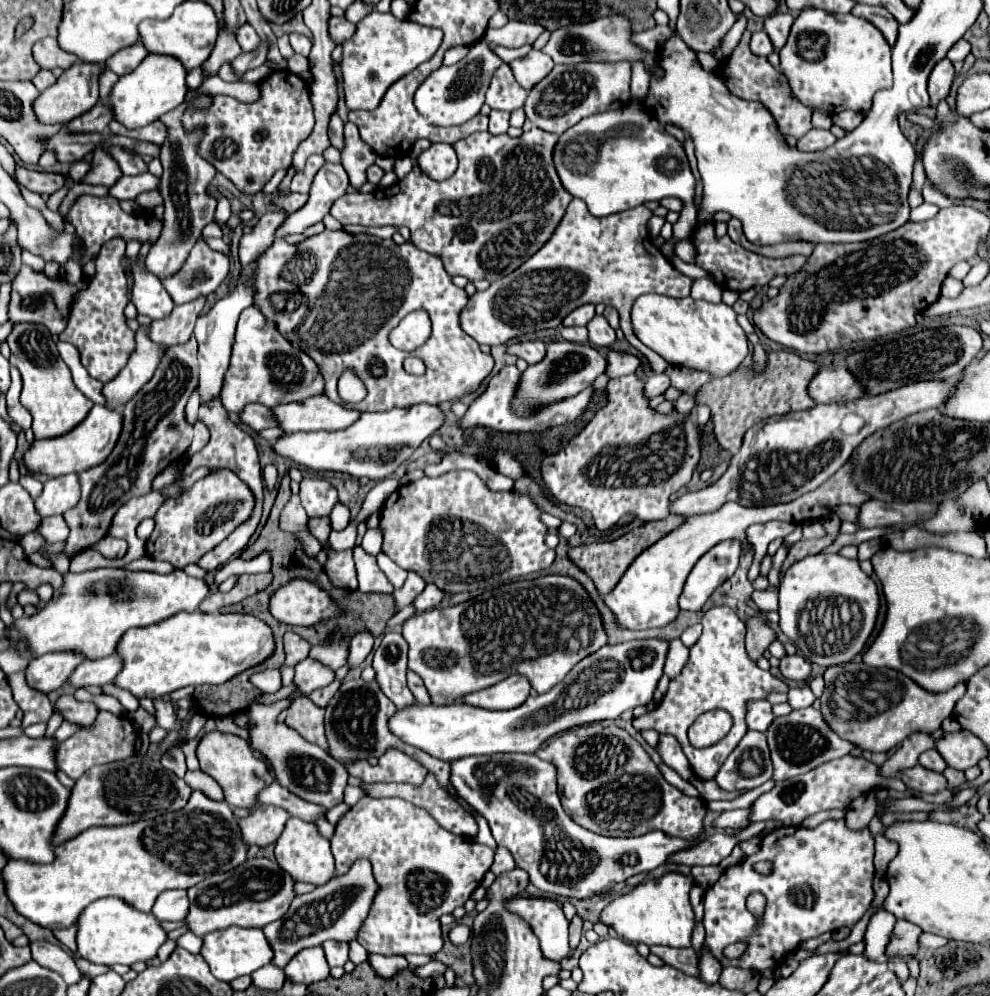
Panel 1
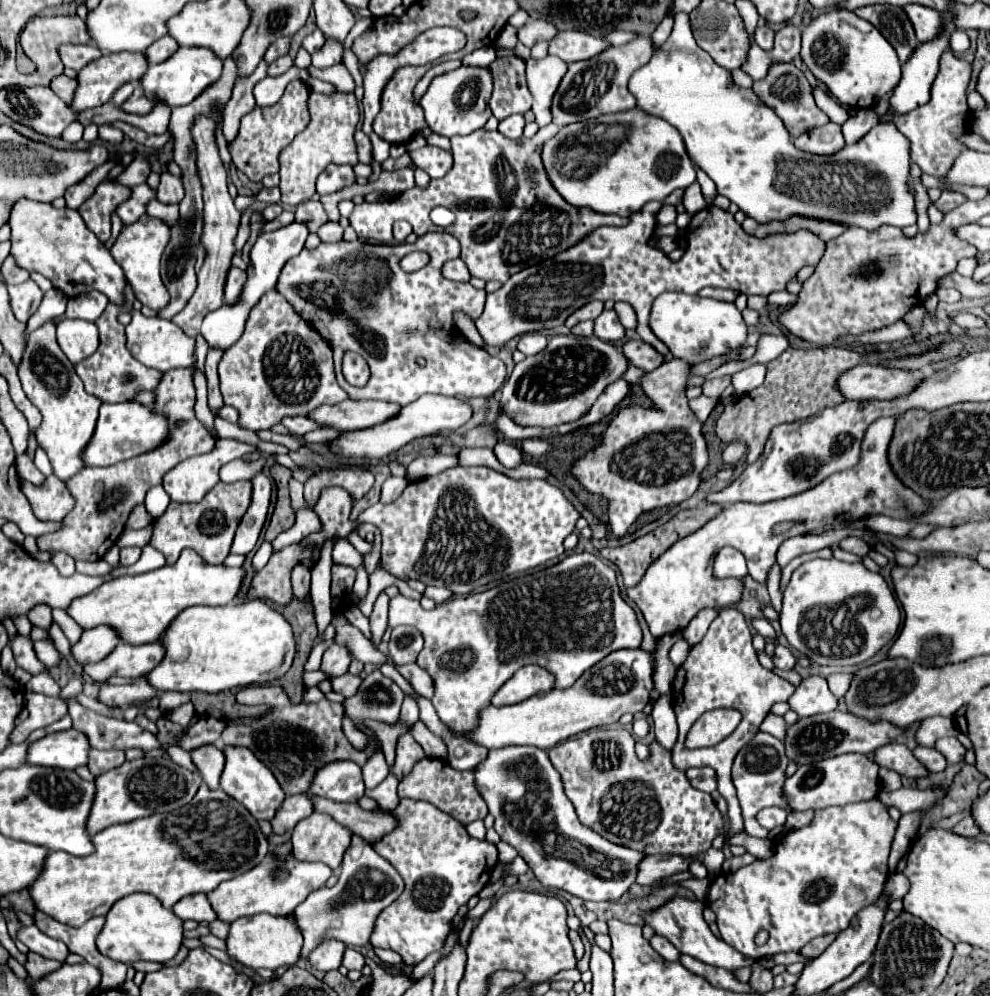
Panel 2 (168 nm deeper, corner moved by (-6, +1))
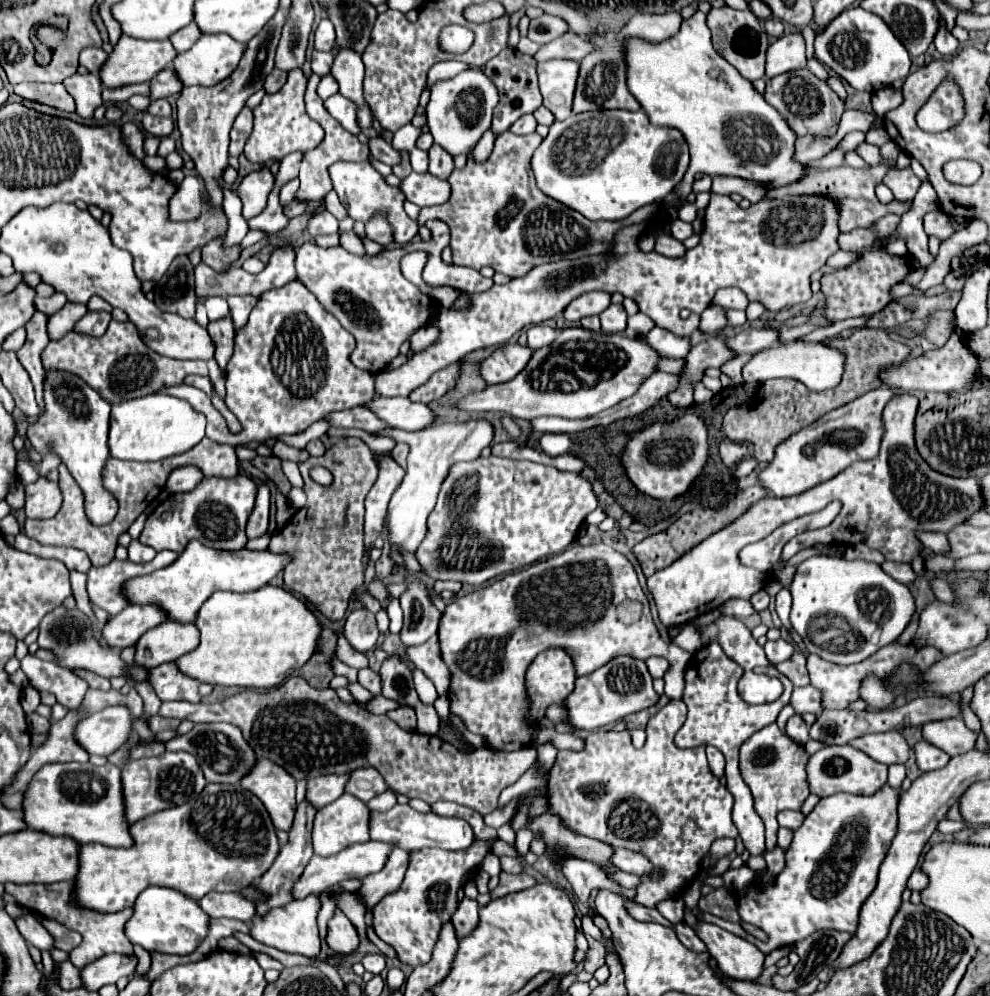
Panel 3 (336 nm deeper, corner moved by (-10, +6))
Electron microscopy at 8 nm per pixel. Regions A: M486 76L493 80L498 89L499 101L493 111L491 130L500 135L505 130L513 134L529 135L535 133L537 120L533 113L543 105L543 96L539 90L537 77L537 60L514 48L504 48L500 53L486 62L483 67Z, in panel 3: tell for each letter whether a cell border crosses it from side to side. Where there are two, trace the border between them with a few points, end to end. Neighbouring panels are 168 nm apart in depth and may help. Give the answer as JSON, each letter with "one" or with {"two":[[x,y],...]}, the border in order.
{"A":{"two":[[532,113],[523,113],[509,129]]}}

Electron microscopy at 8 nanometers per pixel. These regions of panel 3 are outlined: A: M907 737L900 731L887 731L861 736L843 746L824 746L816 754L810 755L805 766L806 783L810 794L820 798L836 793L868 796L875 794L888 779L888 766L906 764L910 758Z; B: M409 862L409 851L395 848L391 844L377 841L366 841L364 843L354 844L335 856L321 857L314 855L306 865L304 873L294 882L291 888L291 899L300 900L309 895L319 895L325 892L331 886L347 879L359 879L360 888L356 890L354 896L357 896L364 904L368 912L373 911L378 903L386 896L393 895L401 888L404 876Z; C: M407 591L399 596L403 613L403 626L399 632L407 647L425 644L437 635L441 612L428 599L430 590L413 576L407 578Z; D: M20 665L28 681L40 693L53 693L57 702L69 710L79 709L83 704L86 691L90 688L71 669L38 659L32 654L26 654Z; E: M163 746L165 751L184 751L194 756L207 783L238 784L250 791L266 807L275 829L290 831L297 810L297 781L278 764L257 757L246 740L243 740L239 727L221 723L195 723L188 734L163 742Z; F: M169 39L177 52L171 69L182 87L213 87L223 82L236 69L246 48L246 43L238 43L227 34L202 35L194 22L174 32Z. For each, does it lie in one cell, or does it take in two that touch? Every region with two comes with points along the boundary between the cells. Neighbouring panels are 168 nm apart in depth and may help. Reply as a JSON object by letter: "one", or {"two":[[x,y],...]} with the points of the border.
{"A":{"two":[[848,744],[861,749],[877,761],[888,765]]},"B":{"two":[[394,847],[386,856],[385,862],[380,869],[367,873],[359,879]]},"C":"one","D":"one","E":{"two":[[257,757],[248,770],[238,783]]},"F":{"two":[[203,35],[187,50],[177,54]]}}

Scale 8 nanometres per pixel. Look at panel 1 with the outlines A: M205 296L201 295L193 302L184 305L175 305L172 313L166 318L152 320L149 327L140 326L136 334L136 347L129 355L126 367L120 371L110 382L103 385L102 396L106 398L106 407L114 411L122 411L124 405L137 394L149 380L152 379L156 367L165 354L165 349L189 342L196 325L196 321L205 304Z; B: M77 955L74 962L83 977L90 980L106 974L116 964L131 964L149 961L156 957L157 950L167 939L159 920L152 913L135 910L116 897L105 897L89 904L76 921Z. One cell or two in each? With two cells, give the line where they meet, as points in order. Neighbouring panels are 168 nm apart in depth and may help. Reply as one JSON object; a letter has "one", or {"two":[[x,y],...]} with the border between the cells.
{"A":{"two":[[149,327],[147,336],[164,349]]},"B":{"two":[[77,955],[93,963],[103,963],[110,967]]}}

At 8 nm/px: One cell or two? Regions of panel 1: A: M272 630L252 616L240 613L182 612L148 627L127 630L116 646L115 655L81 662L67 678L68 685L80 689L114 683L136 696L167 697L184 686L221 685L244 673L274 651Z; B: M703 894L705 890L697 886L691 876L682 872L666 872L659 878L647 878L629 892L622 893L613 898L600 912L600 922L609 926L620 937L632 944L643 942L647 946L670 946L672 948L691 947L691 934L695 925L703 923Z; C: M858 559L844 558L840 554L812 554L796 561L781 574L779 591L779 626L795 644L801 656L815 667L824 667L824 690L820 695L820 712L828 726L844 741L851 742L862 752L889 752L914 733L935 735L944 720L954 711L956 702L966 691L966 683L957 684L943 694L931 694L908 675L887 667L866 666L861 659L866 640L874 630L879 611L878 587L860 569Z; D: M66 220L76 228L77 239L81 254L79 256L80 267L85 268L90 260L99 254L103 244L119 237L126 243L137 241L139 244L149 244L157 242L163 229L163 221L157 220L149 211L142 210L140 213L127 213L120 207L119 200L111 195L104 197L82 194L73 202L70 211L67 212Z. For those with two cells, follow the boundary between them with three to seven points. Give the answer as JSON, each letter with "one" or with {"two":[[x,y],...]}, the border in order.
{"A":{"two":[[115,655],[122,662],[122,666],[113,678],[113,681]]},"B":{"two":[[694,883],[689,890],[688,899],[695,924]]},"C":{"two":[[860,655],[857,654],[850,661],[829,665],[826,668]]},"D":"one"}

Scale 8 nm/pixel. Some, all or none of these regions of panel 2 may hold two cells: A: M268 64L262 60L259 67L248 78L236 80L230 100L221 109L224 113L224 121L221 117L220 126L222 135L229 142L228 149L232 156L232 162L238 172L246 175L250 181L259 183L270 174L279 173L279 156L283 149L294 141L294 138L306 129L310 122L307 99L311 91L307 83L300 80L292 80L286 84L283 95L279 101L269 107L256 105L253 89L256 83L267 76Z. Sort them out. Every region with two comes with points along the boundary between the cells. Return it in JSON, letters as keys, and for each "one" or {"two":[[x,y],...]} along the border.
{"A":{"two":[[256,106],[241,118],[237,134],[229,142]]}}

